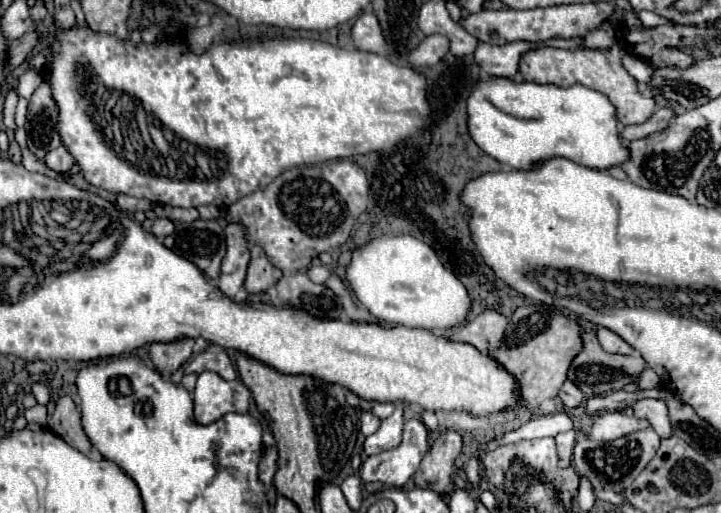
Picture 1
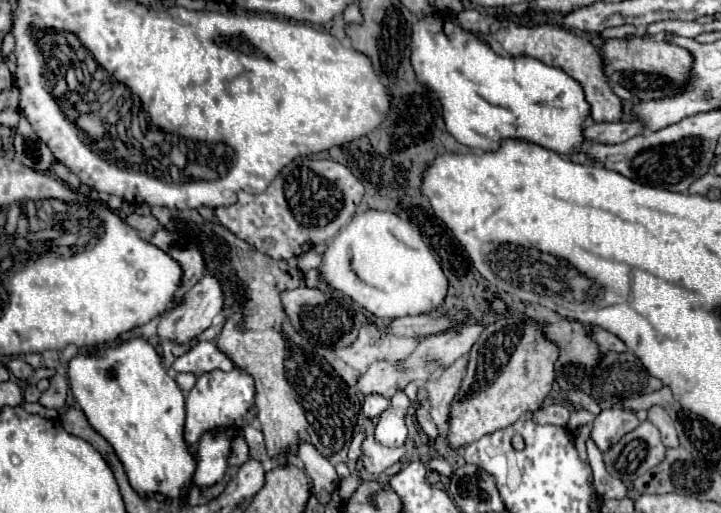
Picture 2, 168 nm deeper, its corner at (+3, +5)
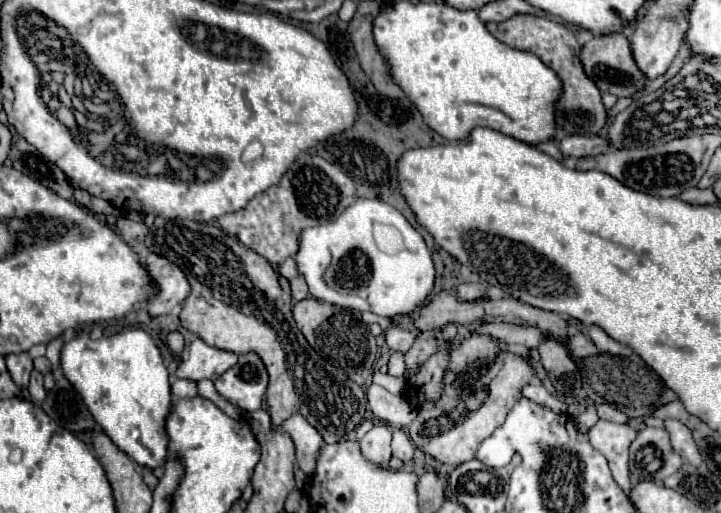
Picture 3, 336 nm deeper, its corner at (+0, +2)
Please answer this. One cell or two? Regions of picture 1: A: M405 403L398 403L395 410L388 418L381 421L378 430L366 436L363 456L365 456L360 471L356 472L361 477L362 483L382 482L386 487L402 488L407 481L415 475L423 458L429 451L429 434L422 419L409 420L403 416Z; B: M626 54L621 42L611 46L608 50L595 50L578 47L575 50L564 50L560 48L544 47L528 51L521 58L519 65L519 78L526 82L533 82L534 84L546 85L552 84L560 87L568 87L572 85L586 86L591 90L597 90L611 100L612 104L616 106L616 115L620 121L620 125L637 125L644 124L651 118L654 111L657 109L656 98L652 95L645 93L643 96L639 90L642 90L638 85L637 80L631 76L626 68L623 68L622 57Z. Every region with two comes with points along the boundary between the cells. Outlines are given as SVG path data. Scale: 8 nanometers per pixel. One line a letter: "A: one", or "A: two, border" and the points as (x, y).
A: two, border (405, 417), (400, 442), (395, 447), (384, 449), (365, 457)
B: one

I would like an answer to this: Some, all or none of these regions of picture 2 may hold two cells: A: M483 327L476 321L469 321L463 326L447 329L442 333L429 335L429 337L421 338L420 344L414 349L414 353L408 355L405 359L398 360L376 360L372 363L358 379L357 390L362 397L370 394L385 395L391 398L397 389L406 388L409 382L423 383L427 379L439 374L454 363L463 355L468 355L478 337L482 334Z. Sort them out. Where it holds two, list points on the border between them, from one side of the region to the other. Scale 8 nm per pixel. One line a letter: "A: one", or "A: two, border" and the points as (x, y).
A: one

